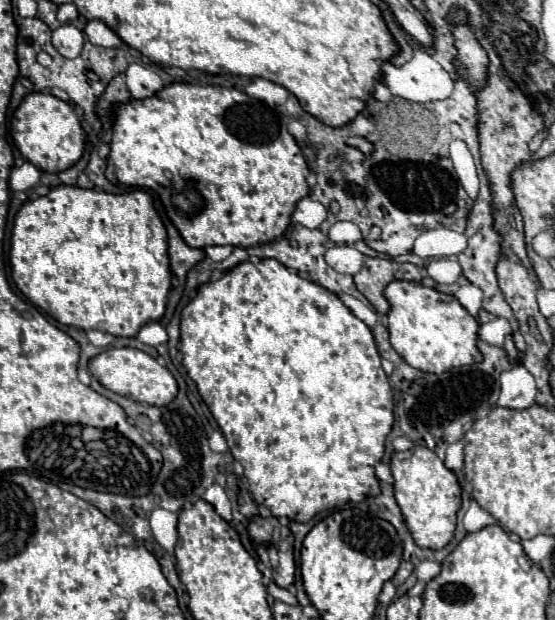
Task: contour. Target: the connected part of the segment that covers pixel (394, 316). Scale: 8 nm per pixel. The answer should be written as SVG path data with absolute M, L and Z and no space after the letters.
M393 281L383 295L389 303L389 341L411 367L429 373L443 373L483 359L475 345L479 323L453 295L409 281Z

